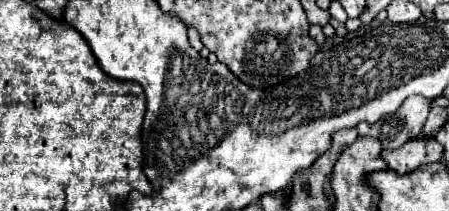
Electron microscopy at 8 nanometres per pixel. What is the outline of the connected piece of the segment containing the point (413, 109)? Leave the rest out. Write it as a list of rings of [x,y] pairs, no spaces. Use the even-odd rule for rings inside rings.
[[[410,96],[406,102],[398,108],[396,114],[382,118],[382,122],[376,124],[360,124],[358,132],[360,136],[372,136],[382,142],[382,148],[400,148],[408,138],[416,138],[428,118],[428,112],[432,110],[432,100],[422,96]]]

